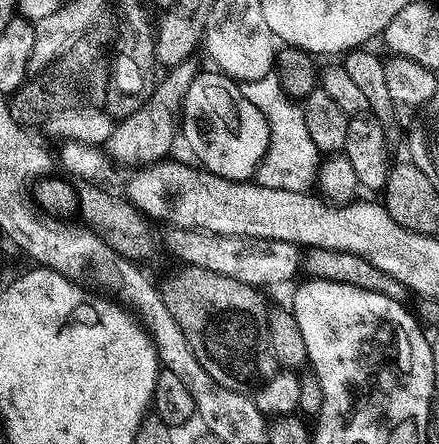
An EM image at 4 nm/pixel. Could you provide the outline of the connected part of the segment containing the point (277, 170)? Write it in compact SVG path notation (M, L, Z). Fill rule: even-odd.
M277 75L264 79L241 82L245 101L252 103L264 115L270 132L270 142L264 159L258 165L256 181L259 185L279 188L282 191L305 193L315 188L318 179L320 154L316 143L308 135L308 123L304 123L301 104L291 101L290 96L280 87Z

